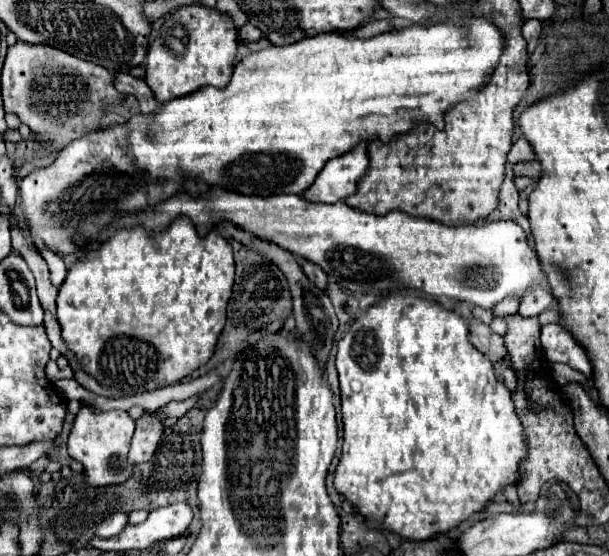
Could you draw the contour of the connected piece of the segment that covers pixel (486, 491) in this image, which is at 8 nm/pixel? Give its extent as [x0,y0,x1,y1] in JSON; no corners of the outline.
[334,288,526,540]

